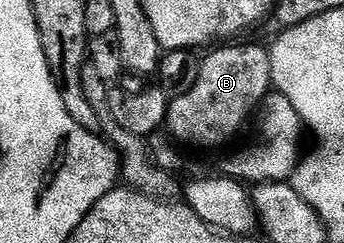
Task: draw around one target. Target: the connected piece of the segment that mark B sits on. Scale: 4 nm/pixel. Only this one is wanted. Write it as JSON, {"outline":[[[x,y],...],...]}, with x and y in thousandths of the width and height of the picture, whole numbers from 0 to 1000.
{"outline":[[[677,177],[663,193],[631,193],[616,206],[619,218],[602,230],[584,255],[584,288],[578,292],[578,325],[567,325],[567,358],[555,358],[555,374],[544,374],[544,391],[529,399],[506,399],[491,420],[491,473],[485,486],[485,535],[515,580],[529,580],[538,597],[552,597],[561,613],[631,613],[640,597],[654,597],[712,510],[724,498],[724,477],[744,469],[762,444],[765,420],[782,395],[794,366],[794,313],[788,309],[788,243],[782,239],[782,202],[759,185],[689,185],[701,177]]]}

